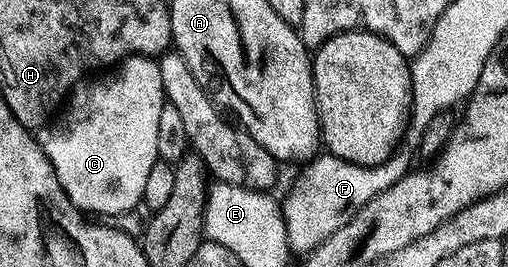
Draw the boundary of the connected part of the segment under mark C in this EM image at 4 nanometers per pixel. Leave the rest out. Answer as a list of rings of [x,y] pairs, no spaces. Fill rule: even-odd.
[[[138,55],[125,57],[110,71],[99,76],[103,75],[96,81],[84,79],[77,82],[58,116],[38,130],[37,140],[65,195],[76,209],[87,215],[104,213],[107,217],[115,217],[118,213],[129,212],[135,204],[138,206],[142,202],[145,178],[153,163],[160,160],[157,127],[161,123],[165,98],[158,60]]]

